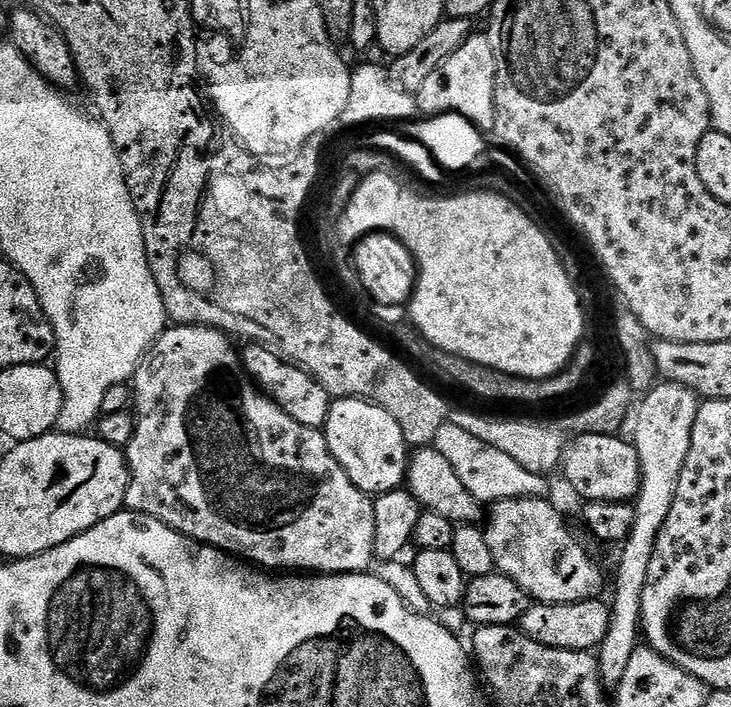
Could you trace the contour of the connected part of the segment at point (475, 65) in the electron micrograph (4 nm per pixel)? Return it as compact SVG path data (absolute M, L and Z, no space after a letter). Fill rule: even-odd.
M471 34L438 66L415 92L416 110L421 117L461 116L488 134L496 126L496 59L487 34Z

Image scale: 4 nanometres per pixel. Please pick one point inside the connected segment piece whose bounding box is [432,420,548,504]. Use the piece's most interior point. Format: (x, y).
(490, 475)

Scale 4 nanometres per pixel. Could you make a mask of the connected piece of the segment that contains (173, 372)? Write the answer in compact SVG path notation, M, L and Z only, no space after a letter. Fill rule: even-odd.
M180 322L177 325L177 328L165 327L158 339L152 343L152 347L136 367L136 375L130 384L134 393L136 429L126 449L128 489L124 508L130 512L146 514L150 518L158 518L158 522L178 530L199 544L209 544L211 548L219 548L230 556L251 562L264 570L295 570L300 574L367 573L376 560L376 506L373 497L367 492L358 490L358 486L350 482L346 470L338 466L334 454L330 454L330 446L323 431L302 426L302 422L294 422L294 418L290 418L286 410L282 410L272 399L254 387L252 377L244 371L241 353L238 348L236 352L235 346L232 345L233 337L229 333L218 328L187 322Z

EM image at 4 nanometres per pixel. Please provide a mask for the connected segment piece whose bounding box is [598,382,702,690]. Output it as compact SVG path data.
M657 383L651 392L639 401L636 418L636 453L640 463L640 489L632 508L632 529L625 538L620 552L620 565L616 568L616 597L610 600L611 620L604 641L598 647L600 678L603 687L615 690L629 665L630 656L642 640L640 607L642 592L648 580L650 558L658 542L666 518L670 518L670 506L674 506L674 494L682 478L682 466L686 466L686 454L690 454L690 438L694 430L694 418L698 414L701 397L681 384Z

